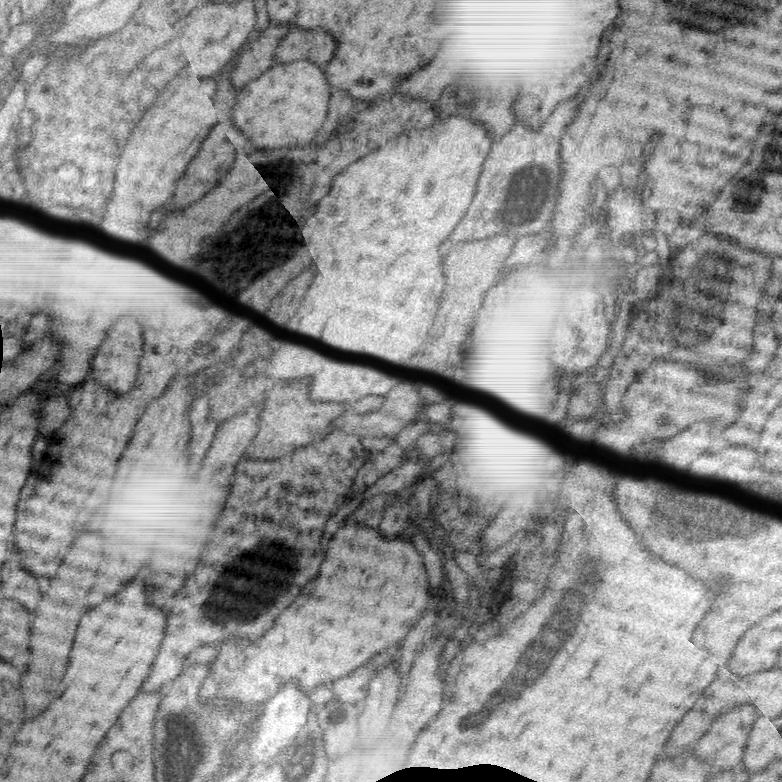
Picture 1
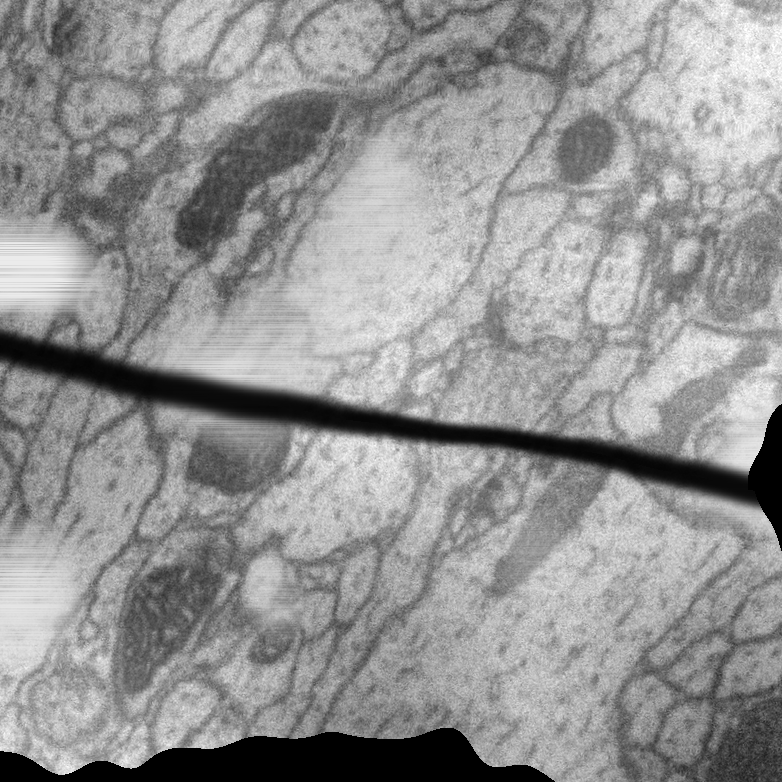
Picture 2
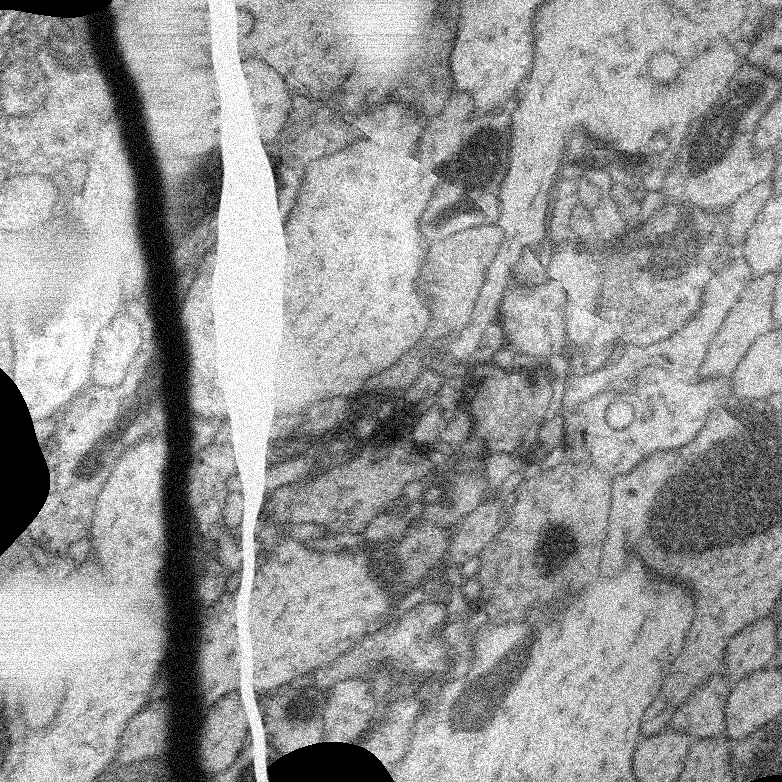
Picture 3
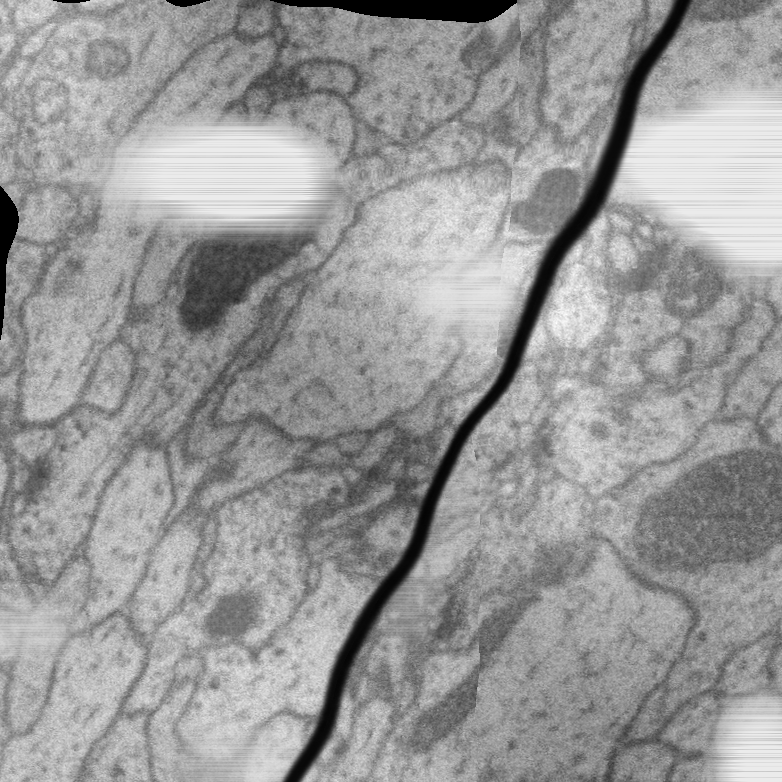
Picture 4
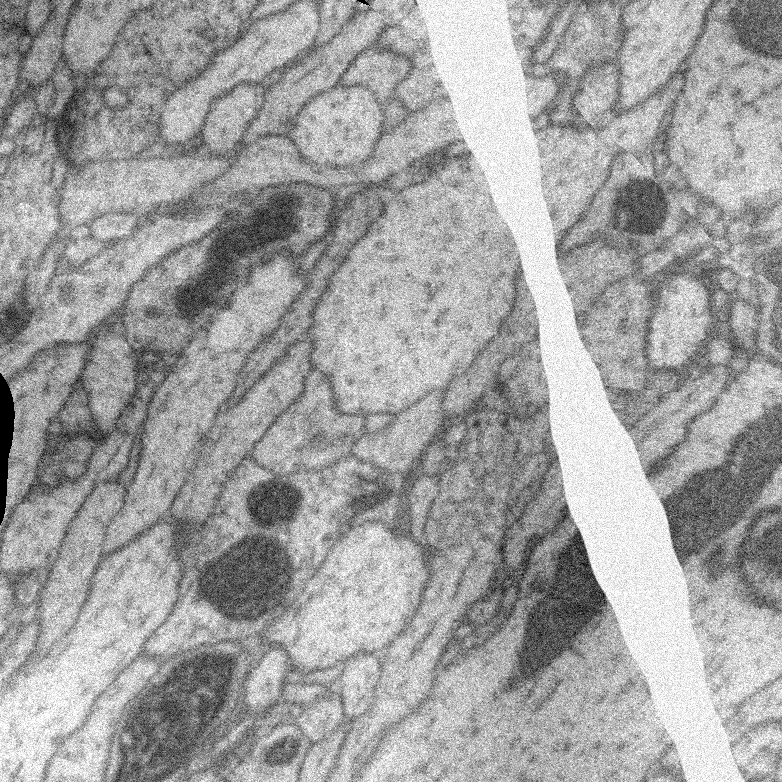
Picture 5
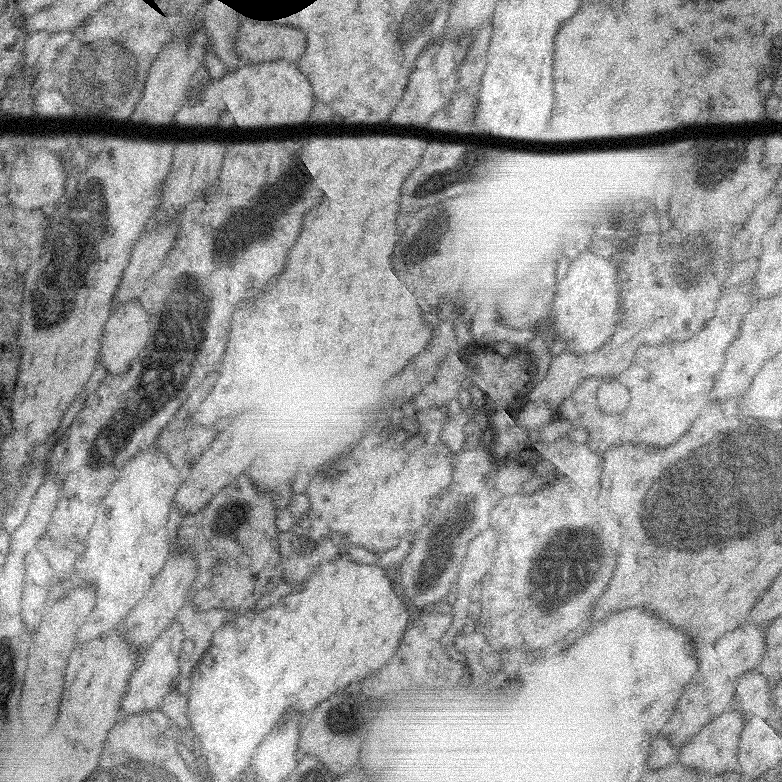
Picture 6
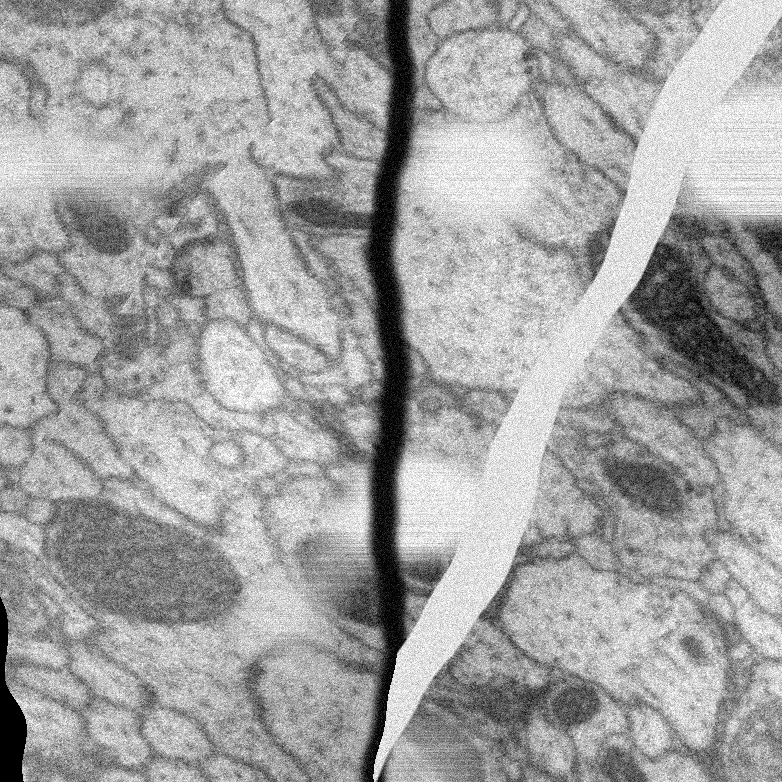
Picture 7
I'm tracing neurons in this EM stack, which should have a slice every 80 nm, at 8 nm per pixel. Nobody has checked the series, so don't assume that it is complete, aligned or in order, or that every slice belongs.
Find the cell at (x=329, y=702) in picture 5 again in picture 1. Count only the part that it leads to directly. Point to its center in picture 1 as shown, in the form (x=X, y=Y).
(x=338, y=720)

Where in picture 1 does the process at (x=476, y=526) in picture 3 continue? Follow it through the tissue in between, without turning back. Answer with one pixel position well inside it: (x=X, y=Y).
(x=516, y=513)

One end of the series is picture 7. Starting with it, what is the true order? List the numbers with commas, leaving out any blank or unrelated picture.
7, 6, 3, 4, 1, 2, 5

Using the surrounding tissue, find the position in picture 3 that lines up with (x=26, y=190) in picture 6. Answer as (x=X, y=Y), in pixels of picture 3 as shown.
(x=3, y=217)

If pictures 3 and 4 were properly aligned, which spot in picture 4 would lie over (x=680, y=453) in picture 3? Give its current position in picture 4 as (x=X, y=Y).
(x=664, y=474)

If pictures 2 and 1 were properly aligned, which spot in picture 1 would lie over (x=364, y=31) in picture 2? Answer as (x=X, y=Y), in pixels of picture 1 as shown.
(x=309, y=94)

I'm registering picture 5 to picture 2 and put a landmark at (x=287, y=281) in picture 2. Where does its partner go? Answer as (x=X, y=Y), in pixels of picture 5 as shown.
(x=295, y=349)

